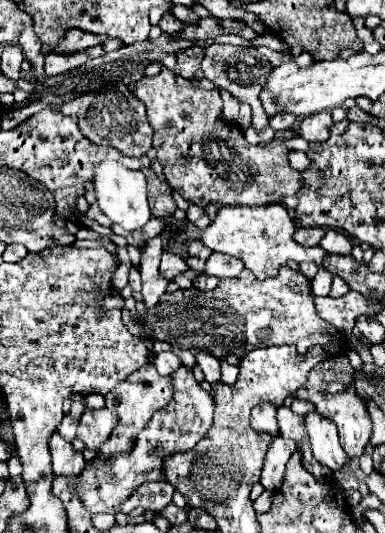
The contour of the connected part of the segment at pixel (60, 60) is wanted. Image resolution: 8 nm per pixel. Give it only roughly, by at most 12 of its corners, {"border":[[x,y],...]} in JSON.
{"border":[[100,45],[70,53],[46,55],[46,75],[64,73],[104,55]]}

